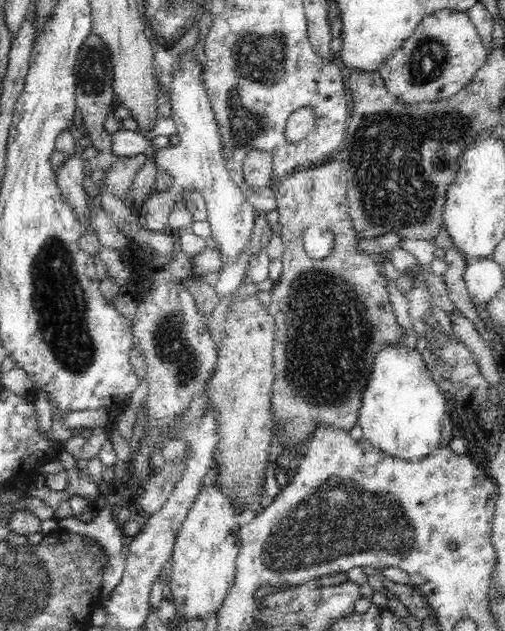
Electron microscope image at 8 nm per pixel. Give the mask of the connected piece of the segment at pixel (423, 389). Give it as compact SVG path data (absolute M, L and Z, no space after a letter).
M399 345L377 353L364 389L358 425L365 441L385 456L410 463L420 462L441 447L441 430L448 395L439 388L438 378L423 360L422 348Z

